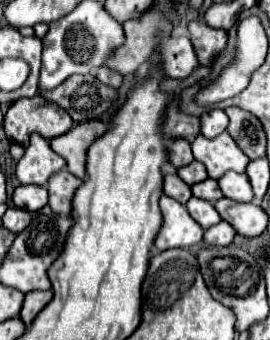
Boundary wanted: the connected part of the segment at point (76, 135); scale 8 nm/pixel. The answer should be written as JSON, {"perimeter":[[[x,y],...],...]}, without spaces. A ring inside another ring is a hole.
{"perimeter":[[[88,120],[88,122],[78,122],[72,130],[66,134],[52,138],[50,146],[56,154],[60,154],[66,160],[68,172],[72,172],[78,178],[86,178],[86,150],[96,140],[108,130],[106,124],[98,120]]]}

